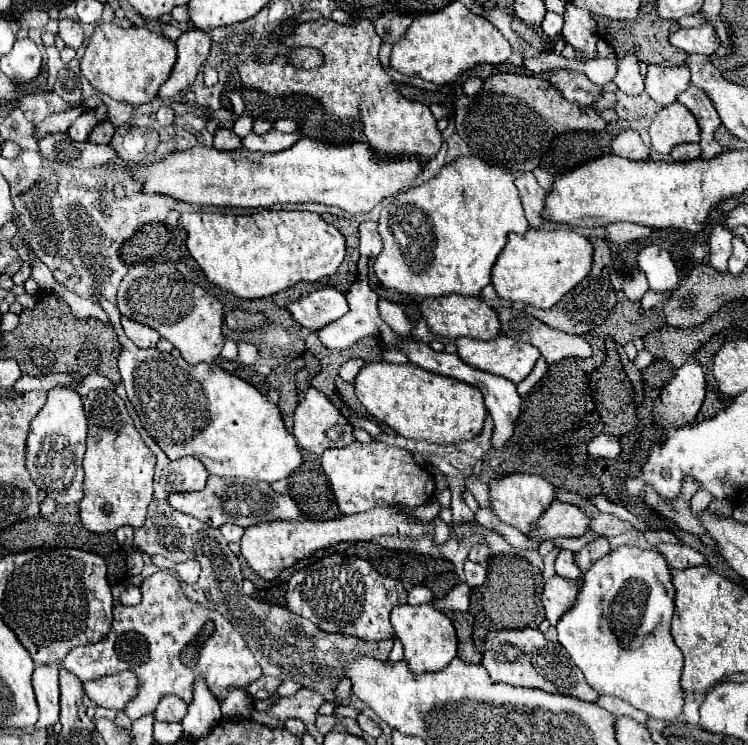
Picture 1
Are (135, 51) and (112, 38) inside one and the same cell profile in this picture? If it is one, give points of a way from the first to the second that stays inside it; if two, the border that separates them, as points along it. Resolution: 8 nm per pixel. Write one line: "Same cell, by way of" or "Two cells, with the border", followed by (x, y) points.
Same cell, by way of (122, 47)

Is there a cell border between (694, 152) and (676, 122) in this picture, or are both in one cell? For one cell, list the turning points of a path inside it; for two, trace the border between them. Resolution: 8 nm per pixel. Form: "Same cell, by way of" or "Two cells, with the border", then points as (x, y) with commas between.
Two cells, with the border (670, 155), (672, 153), (672, 150), (676, 146), (685, 143), (699, 143)

